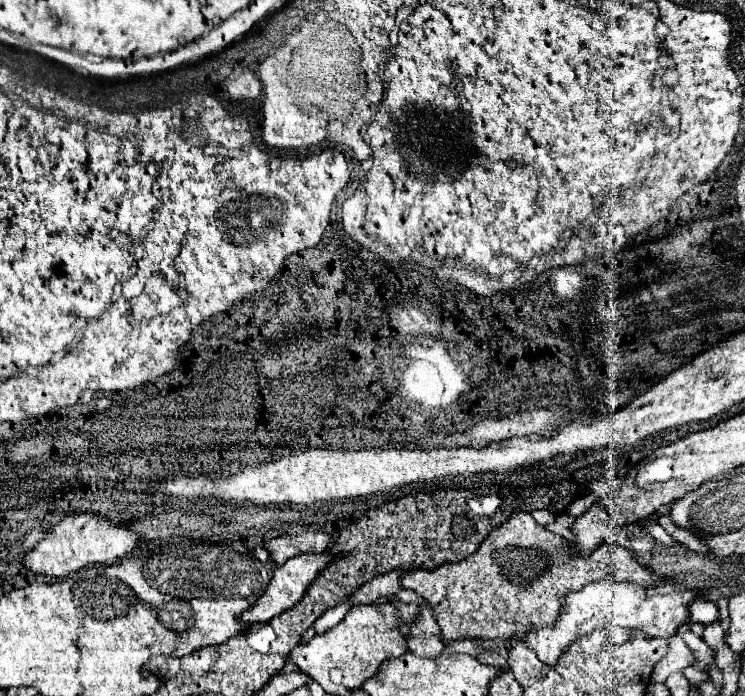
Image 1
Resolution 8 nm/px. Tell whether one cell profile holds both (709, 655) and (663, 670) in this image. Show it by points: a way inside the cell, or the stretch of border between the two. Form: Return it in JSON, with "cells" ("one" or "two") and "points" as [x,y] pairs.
{"cells":"two","points":[[675,636],[680,637],[682,639],[682,642],[685,642],[686,646],[689,647],[689,649],[691,650],[693,660],[690,665]]}

